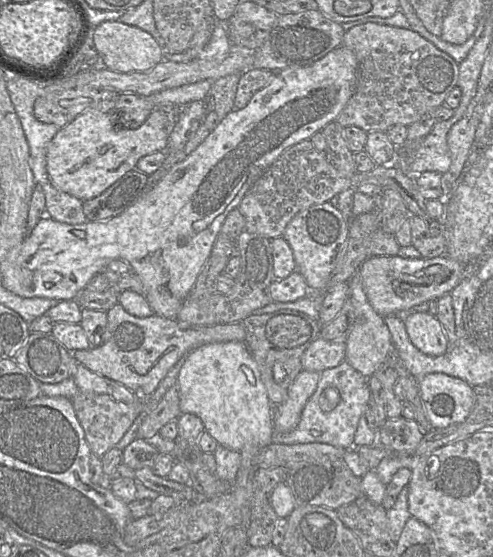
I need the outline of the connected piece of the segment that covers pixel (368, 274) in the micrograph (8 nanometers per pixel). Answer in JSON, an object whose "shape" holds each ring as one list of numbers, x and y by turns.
{"shape":[[384,255,366,259,359,272,367,299,374,310,385,317,450,294,466,275,467,267,446,255,429,259]]}

